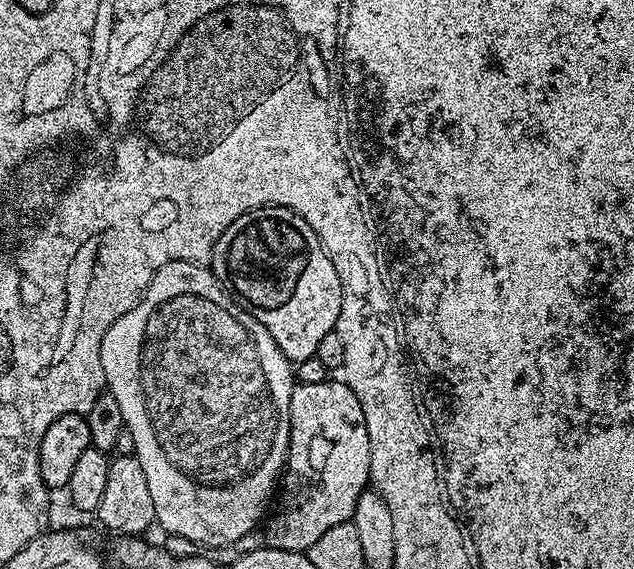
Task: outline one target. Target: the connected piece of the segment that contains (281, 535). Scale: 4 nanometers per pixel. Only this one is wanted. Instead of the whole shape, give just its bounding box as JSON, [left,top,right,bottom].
[262,380,371,552]

